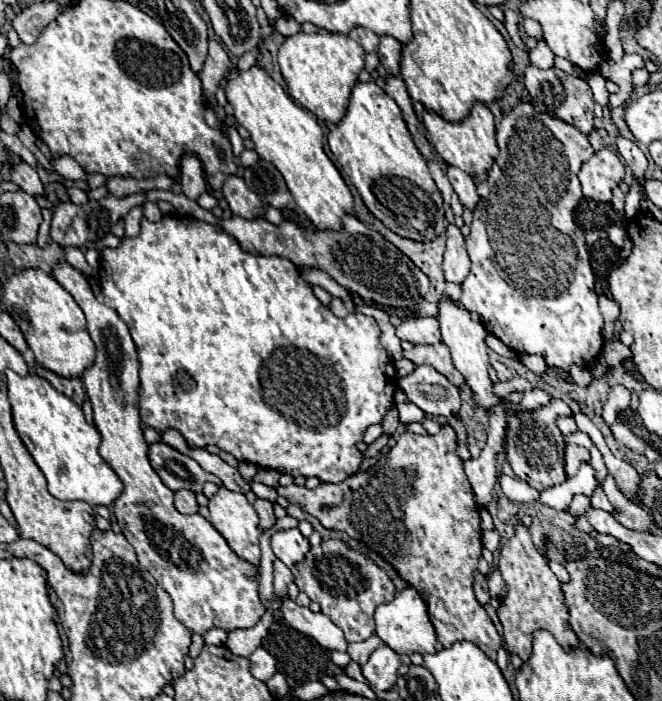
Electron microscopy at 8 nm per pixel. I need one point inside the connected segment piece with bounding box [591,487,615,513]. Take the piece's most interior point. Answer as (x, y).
(599, 500)

